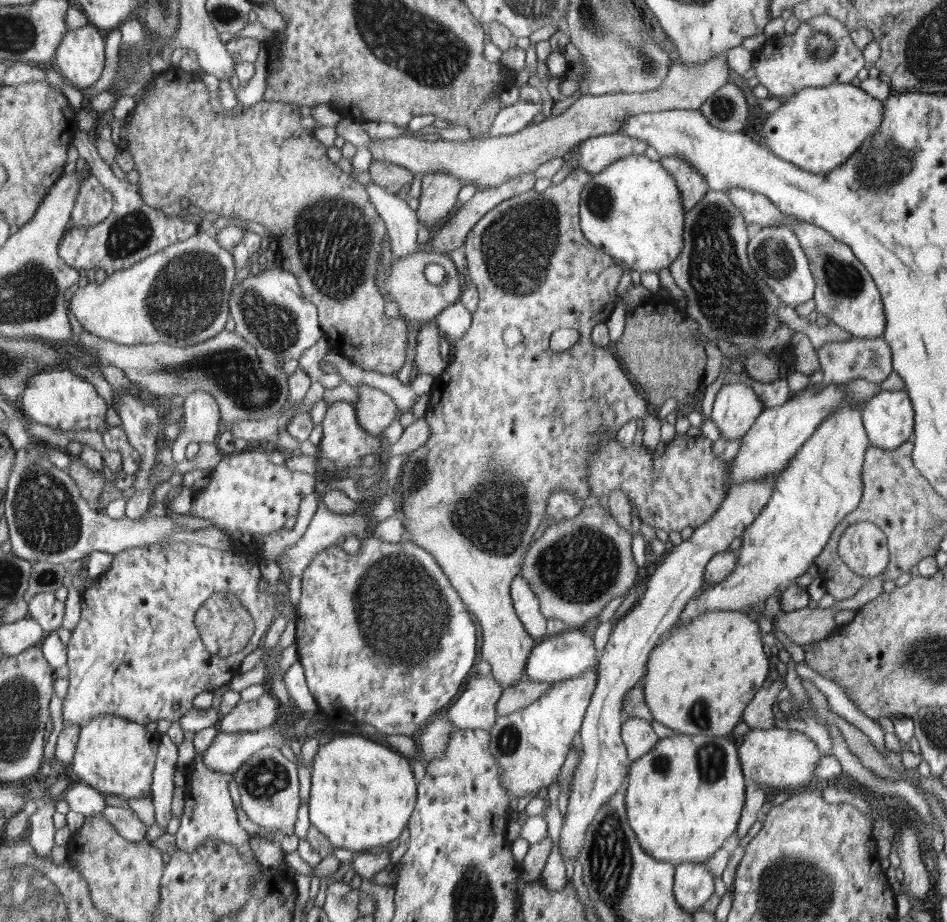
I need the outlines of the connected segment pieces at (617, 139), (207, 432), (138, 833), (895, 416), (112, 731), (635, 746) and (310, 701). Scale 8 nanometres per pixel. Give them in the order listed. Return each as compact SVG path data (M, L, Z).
M618 131L586 139L580 143L578 158L564 161L568 161L572 168L584 169L595 175L626 155L644 154L646 147L642 140Z
M194 391L185 398L184 428L180 430L172 447L174 462L182 462L188 444L218 440L220 410L216 399L206 391Z
M110 805L104 808L101 814L114 826L122 838L134 842L140 842L146 838L147 826L132 809Z
M880 390L861 407L863 425L874 447L890 450L912 440L915 412L906 390Z
M96 716L91 723L80 727L75 757L69 766L70 773L103 797L114 794L126 800L135 800L151 795L158 749L158 744L152 744L152 735L144 725L127 718Z
M630 717L623 720L622 740L627 756L634 761L653 750L660 739L646 720Z
M299 660L288 668L283 678L294 706L298 706L306 715L319 710L318 702L307 684L307 676Z

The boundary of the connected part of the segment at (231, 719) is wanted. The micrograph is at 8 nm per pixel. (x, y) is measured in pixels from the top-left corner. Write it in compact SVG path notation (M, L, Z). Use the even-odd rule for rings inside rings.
M266 692L252 701L240 701L220 720L218 728L224 733L257 732L276 720L278 702Z

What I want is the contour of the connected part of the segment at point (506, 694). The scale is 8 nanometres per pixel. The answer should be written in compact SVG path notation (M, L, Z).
M524 676L514 686L504 688L496 704L497 717L507 716L535 703L552 687L549 682L536 682Z

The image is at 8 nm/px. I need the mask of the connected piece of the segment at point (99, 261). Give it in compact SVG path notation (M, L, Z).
M81 130L76 132L74 146L77 148L79 156L87 162L90 174L96 177L104 188L111 190L112 196L115 197L115 204L114 210L100 224L90 228L74 226L63 236L63 241L59 244L59 255L66 264L74 269L80 268L85 271L101 267L109 276L118 270L123 271L136 266L150 255L163 251L172 244L180 243L186 238L190 239L190 236L196 234L196 224L186 226L186 224L182 224L182 220L152 208L144 201L140 185L117 178L112 173L110 165L102 159L100 152L91 142L90 133Z

